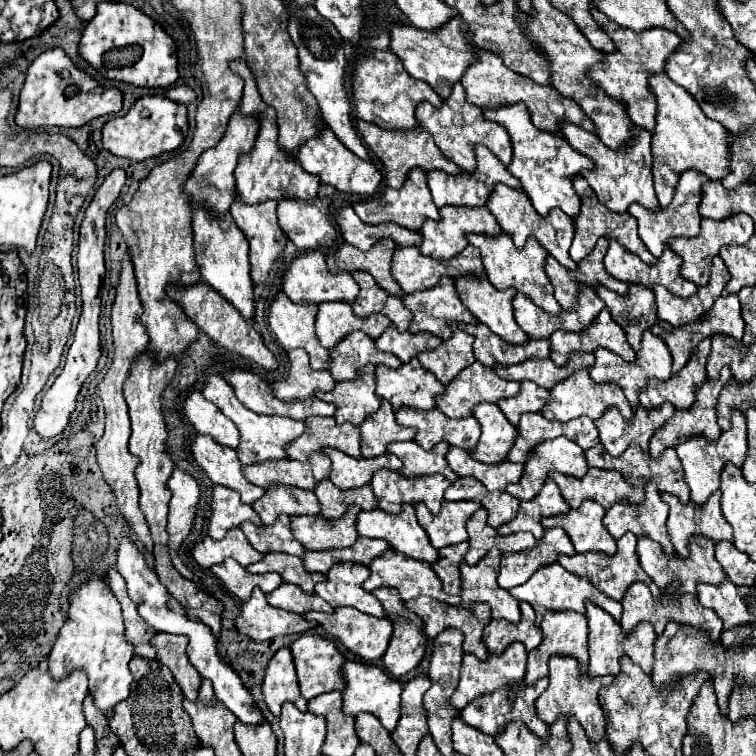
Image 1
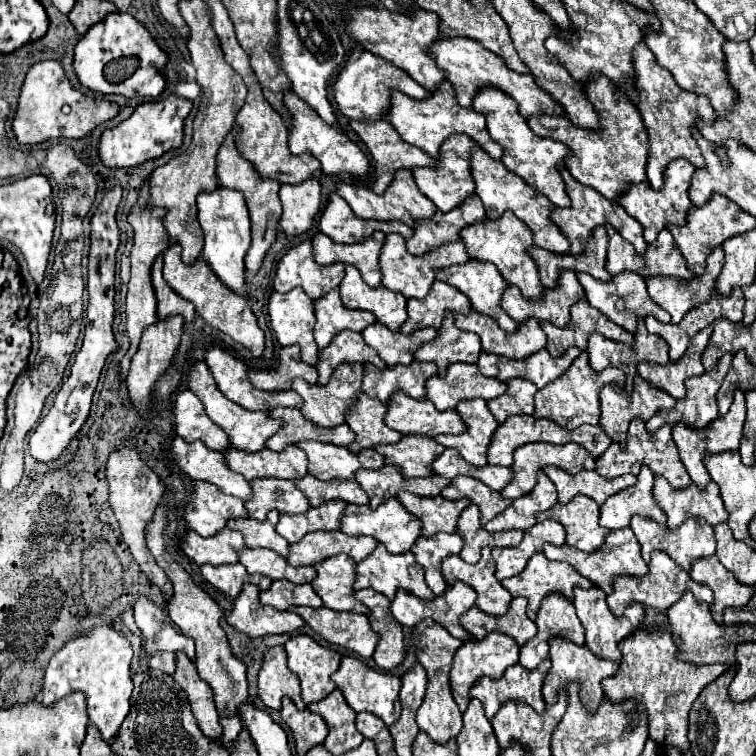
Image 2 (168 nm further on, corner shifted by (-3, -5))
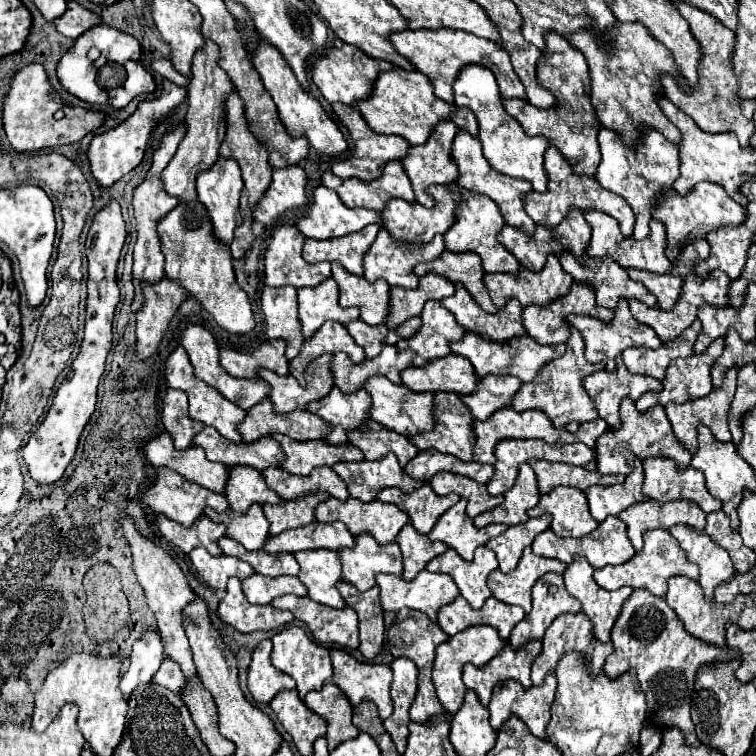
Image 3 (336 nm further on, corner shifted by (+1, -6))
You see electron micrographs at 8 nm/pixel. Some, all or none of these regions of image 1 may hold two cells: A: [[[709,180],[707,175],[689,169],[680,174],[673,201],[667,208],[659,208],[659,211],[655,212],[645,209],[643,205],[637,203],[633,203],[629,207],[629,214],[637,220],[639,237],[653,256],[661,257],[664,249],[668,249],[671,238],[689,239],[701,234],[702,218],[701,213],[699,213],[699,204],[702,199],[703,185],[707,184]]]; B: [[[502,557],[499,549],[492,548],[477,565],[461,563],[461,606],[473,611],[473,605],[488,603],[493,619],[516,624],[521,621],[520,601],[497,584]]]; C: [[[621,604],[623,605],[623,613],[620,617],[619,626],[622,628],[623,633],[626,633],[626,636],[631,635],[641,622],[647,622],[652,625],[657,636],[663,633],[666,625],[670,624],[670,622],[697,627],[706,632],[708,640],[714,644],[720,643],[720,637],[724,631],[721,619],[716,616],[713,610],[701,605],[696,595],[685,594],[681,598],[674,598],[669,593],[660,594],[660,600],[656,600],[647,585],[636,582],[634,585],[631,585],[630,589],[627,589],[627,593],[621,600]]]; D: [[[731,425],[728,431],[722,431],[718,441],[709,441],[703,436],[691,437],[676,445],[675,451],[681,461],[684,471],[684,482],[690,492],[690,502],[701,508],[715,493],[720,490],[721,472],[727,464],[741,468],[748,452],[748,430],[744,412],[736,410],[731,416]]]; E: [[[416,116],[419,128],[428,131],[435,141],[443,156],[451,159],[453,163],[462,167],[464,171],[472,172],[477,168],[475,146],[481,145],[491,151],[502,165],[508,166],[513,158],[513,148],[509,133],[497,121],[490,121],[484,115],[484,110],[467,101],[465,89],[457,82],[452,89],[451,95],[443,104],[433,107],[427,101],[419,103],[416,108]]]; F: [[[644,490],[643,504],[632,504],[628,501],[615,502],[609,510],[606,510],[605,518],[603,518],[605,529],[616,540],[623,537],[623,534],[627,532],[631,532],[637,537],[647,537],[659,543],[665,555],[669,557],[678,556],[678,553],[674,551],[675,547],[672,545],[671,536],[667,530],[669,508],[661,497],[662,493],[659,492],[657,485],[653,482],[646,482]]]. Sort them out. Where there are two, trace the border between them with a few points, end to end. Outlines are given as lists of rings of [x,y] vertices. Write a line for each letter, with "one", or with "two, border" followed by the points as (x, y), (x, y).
A: one
B: one
C: one
D: one
E: one
F: one

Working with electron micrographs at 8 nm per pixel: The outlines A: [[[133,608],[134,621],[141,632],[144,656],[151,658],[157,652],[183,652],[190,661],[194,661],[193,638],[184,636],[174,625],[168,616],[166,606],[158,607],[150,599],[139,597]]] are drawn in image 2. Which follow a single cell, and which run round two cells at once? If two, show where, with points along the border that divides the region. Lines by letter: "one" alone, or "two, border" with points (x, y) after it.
A: one

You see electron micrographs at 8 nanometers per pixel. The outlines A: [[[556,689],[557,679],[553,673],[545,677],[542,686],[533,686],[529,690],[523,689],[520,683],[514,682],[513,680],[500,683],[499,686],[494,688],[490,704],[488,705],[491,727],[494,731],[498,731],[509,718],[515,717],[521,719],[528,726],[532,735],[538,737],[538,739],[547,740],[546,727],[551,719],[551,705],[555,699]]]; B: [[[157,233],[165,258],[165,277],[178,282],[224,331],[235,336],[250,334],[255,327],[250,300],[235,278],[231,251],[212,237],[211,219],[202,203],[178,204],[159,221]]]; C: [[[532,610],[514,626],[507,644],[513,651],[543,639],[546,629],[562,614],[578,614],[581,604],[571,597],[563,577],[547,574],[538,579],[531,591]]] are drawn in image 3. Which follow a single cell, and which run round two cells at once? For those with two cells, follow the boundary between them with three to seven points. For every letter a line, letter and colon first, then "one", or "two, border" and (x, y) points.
A: one
B: one
C: one

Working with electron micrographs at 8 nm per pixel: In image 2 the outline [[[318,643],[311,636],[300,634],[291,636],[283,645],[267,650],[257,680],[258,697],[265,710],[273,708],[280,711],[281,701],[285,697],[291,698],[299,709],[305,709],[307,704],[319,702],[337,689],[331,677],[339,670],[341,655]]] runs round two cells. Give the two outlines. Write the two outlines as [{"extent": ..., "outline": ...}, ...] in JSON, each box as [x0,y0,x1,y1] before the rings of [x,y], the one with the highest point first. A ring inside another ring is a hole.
[{"extent":[283,634,341,705],"outline":[[[300,634],[283,644],[287,666],[298,676],[301,698],[306,705],[319,702],[337,689],[331,677],[339,670],[341,655],[318,643],[311,636]]]},{"extent":[257,645,307,711],"outline":[[[284,645],[273,646],[264,654],[258,672],[257,693],[265,710],[273,708],[280,711],[281,701],[288,697],[299,709],[307,708],[301,698],[301,685],[296,674],[287,666]]]}]

